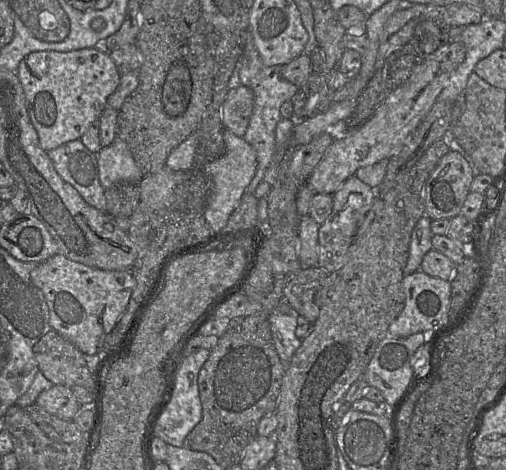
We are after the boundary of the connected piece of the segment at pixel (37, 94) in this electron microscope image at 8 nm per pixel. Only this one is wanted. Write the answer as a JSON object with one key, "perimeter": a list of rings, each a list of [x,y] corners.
{"perimeter":[[[89,47],[72,51],[35,51],[19,63],[16,74],[23,87],[31,123],[37,131],[39,144],[45,151],[80,139],[91,123],[98,120],[107,107],[108,97],[120,83],[121,73],[109,52],[101,47]]]}

